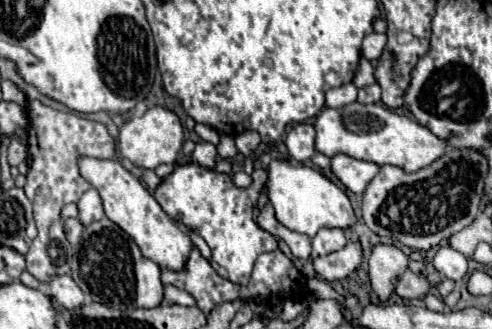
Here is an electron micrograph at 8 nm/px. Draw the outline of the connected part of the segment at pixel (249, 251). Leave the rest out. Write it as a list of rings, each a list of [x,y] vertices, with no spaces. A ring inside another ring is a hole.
[[[184,163],[176,165],[176,169],[162,179],[154,197],[170,219],[184,223],[208,243],[212,249],[212,267],[220,277],[248,285],[256,257],[278,249],[278,241],[254,221],[254,203],[264,183],[266,169],[254,169],[254,185],[242,189],[236,187],[226,173],[206,169],[198,163]]]

